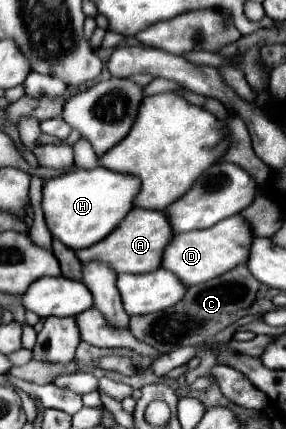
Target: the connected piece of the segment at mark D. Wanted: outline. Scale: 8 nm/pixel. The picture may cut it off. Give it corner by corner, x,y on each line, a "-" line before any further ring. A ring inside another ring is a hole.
232,216
226,220
220,220
218,224
204,228
204,230
192,230
184,234
176,234
162,254
162,268
176,274
178,280
190,288
194,284
202,284
214,276
220,276
222,272
228,272
230,268
236,268
238,264
246,262
246,248
250,248
250,228
246,228
246,222
242,222
242,216

